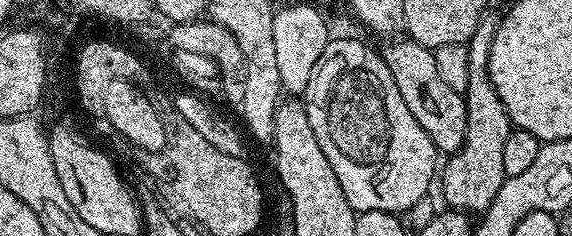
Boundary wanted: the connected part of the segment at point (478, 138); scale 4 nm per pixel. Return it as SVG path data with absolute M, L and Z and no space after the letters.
M483 16L478 21L476 32L470 37L469 42L465 43L468 52L468 88L465 92L466 111L468 112L468 128L466 129L466 139L457 152L449 155L445 159L444 165L440 170L440 182L442 178L442 194L446 197L445 205L455 210L463 211L471 216L481 215L483 210L488 208L488 204L492 204L492 200L496 196L496 192L500 192L500 184L507 178L504 172L504 140L508 140L512 129L512 123L508 112L504 108L504 104L500 100L500 96L496 96L496 88L492 84L490 75L486 73L488 68L488 56L492 48L492 40L498 31L499 19L497 17Z

